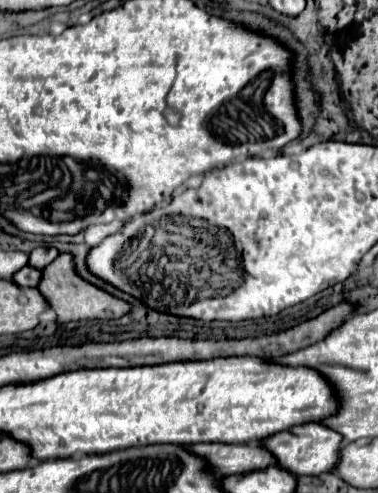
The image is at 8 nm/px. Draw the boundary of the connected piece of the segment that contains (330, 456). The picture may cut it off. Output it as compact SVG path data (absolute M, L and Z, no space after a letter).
M300 425L298 429L276 433L276 437L268 437L262 443L274 453L274 457L278 457L278 465L292 471L294 475L322 475L334 471L340 461L342 435L326 425Z

